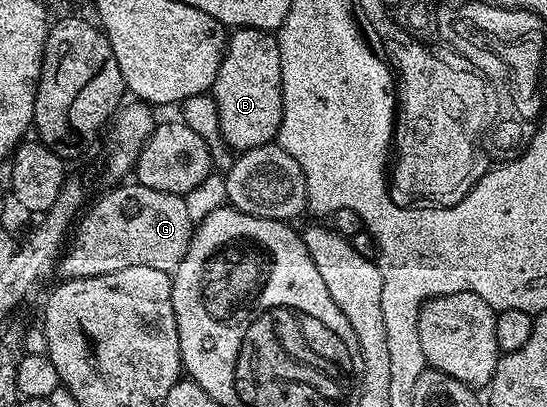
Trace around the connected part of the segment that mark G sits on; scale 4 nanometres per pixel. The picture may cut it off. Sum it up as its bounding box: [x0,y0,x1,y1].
[56,181,196,278]

